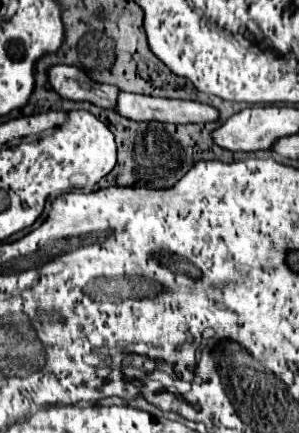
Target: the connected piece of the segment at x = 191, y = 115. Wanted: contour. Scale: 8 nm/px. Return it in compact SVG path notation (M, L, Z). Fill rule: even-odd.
M120 91L114 111L134 121L162 121L162 123L206 123L216 121L218 111L198 101L162 99L150 95L134 95Z

